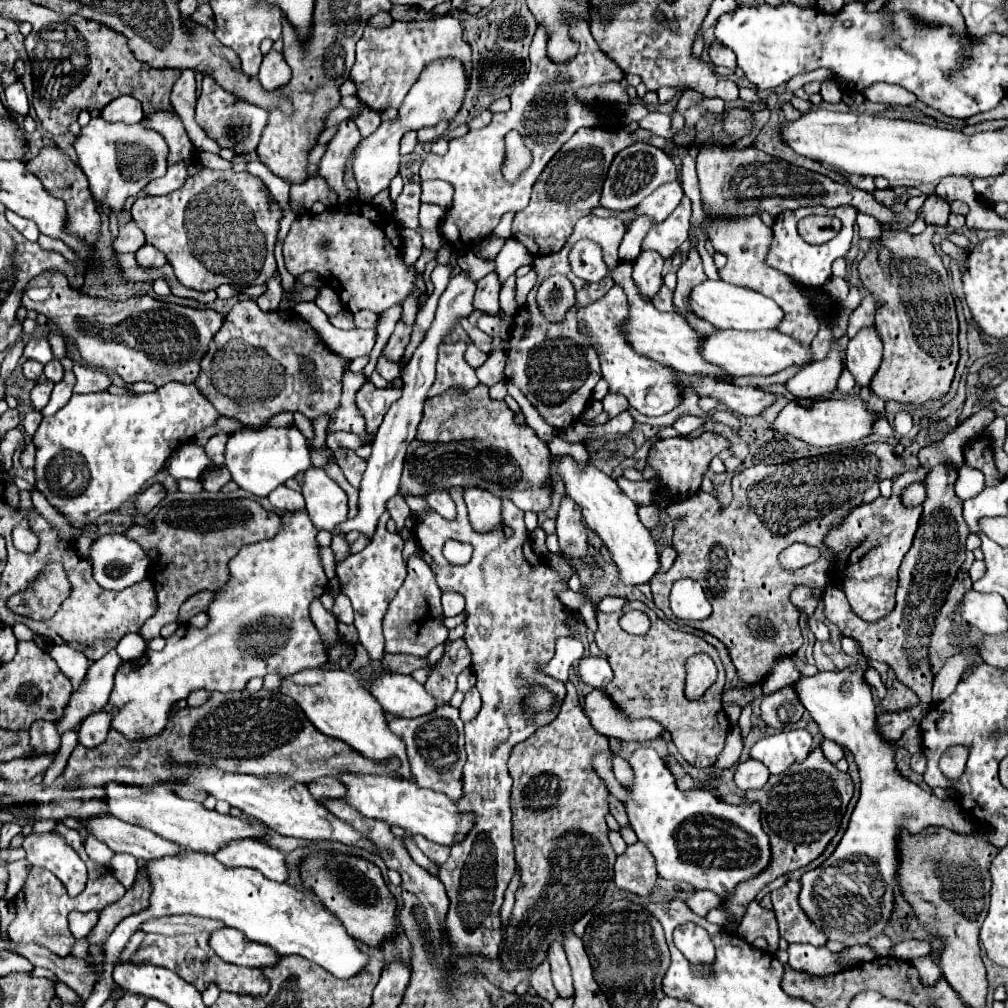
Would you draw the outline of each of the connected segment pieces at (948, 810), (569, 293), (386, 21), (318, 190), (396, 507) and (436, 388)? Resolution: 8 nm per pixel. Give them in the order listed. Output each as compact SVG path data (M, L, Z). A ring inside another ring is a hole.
M856 663L842 671L828 671L828 673L816 673L812 677L800 677L794 683L794 691L800 697L800 703L806 707L810 717L820 725L820 731L826 739L838 741L842 747L850 749L854 753L854 759L860 767L860 799L852 811L852 819L848 823L848 829L838 843L836 851L814 871L808 871L802 875L802 891L800 891L800 907L814 925L820 925L820 929L826 931L828 939L842 941L846 945L864 945L870 937L876 937L876 933L882 933L884 927L890 921L892 915L892 889L896 885L896 833L900 829L908 829L912 833L922 831L926 827L938 825L946 829L954 829L958 833L974 833L978 827L976 823L960 809L960 805L954 799L938 799L932 793L922 791L918 785L904 779L894 765L894 753L900 743L884 743L876 731L876 713L874 713L874 699L870 685L864 677L868 665Z
M556 274L541 283L537 291L537 301L542 313L549 321L560 322L568 309L576 304L575 289L565 276ZM555 289L561 291L561 298L549 300Z
M380 11L378 15L374 15L370 21L368 21L368 25L370 27L374 27L374 29L384 29L384 27L390 27L392 25L392 17L390 17L390 13L384 13L384 11Z
M308 177L304 185L294 185L290 189L290 209L296 215L308 213L312 203L322 201L328 207L336 207L336 197L332 197L332 191L328 189L326 181L322 177Z
M396 495L396 497L390 499L390 503L386 503L386 509L388 509L390 517L394 519L394 523L396 523L396 527L398 527L396 533L400 533L400 531L404 529L404 521L406 521L406 517L410 515L410 507L406 505L404 497Z
M459 341L454 344L442 343L438 349L438 363L436 363L436 381L430 387L426 399L446 393L448 389L474 389L478 385L478 377L474 369L468 369L464 361L467 345Z

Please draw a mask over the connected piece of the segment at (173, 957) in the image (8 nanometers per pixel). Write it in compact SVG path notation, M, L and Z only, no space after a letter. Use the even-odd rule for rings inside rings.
M208 933L178 935L178 937L158 937L158 935L150 937L150 935L146 935L130 961L134 965L150 963L150 965L166 967L166 969L174 971L176 975L180 975L190 985L194 985L198 991L204 991L208 987L208 983L216 983L220 987L220 991L230 991L230 993L238 993L238 995L264 997L268 993L270 985L268 985L268 979L264 977L262 971L258 971L258 969L240 969L238 965L228 965L226 961L216 957L208 939L210 939ZM196 949L202 949L206 955L190 955L190 951L196 951Z

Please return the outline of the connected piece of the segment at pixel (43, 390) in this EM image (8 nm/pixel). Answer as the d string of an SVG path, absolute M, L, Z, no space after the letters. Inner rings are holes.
M44 379L44 381L34 385L34 389L30 393L30 401L32 401L32 407L36 411L42 411L46 407L46 403L50 399L50 393L52 393L52 387L54 387L54 383L50 379Z

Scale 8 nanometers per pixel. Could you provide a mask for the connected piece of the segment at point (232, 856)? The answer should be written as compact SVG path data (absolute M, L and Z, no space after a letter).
M234 841L232 845L220 849L216 859L230 869L234 867L256 869L264 877L278 881L278 883L284 883L288 879L284 853L260 841Z

